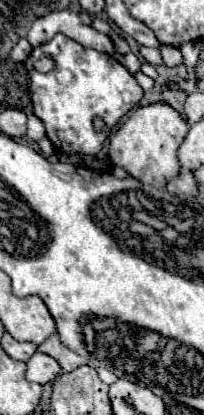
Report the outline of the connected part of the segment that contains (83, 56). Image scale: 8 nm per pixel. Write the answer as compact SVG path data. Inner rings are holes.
M56 34L52 40L34 48L24 64L30 74L30 100L34 106L34 114L44 122L46 136L52 140L52 144L68 154L76 152L96 156L102 150L110 130L144 96L144 90L138 86L136 78L114 56L84 48L78 42L66 38L64 34ZM42 56L50 56L54 60L56 66L52 72L44 74L34 68L34 62ZM64 68L68 68L74 76L74 80L66 86L56 80L56 70ZM94 116L104 118L106 128L102 132L92 130Z

